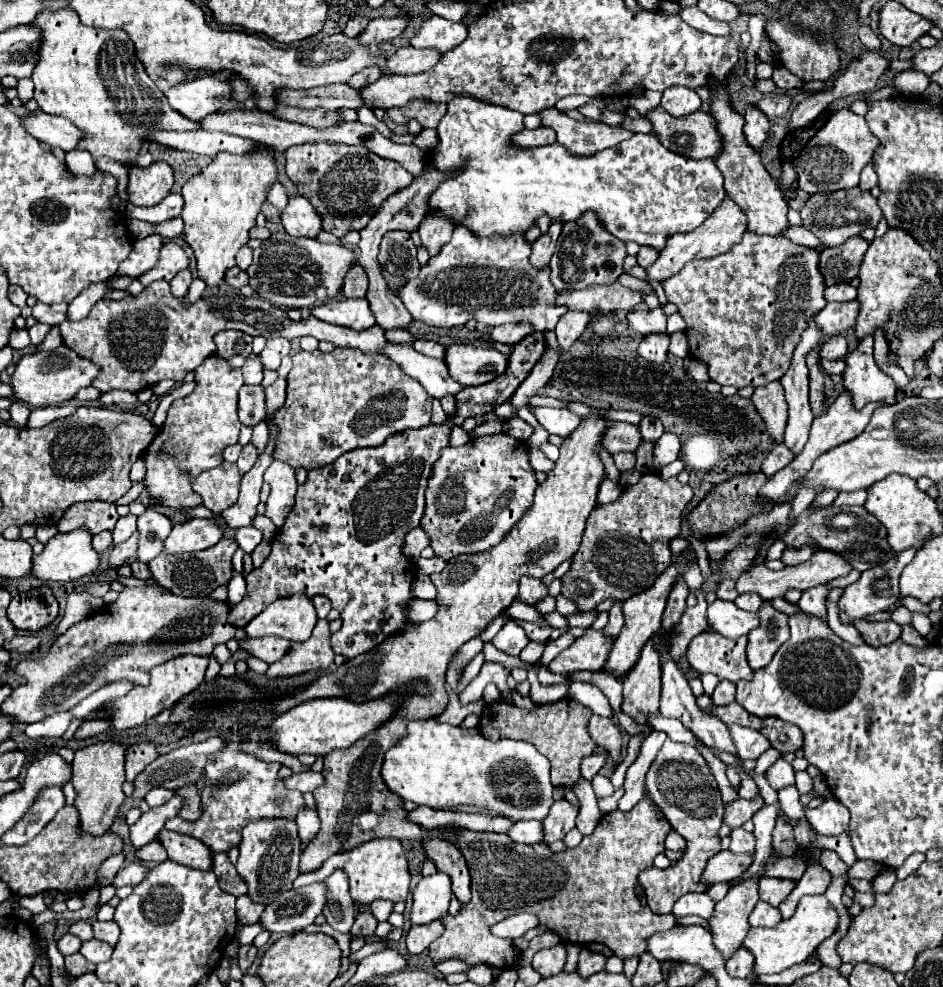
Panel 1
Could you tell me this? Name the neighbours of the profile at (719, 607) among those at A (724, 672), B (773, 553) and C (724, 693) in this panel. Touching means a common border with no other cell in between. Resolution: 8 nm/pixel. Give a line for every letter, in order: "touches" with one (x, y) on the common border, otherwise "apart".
A: touches (725, 636)
B: apart
C: apart

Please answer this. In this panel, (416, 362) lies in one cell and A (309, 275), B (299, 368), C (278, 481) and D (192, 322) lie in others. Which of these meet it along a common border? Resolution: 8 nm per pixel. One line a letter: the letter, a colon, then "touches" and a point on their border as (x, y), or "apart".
A: apart
B: touches (409, 375)
C: apart
D: touches (383, 347)

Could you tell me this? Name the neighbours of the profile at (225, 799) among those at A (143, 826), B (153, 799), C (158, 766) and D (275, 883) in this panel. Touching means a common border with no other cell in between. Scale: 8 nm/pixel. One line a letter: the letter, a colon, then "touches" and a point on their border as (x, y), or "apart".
A: touches (168, 818)
B: apart
C: touches (214, 754)
D: touches (259, 819)

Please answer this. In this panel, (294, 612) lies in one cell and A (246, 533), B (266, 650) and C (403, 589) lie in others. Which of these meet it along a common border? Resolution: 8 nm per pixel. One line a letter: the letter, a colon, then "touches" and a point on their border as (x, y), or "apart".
A: apart
B: touches (266, 636)
C: touches (276, 600)

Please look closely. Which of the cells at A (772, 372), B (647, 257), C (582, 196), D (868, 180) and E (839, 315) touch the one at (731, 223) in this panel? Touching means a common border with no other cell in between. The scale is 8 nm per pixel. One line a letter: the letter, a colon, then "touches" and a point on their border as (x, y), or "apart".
A: touches (706, 258)
B: touches (653, 261)
C: touches (696, 226)
D: apart
E: apart

